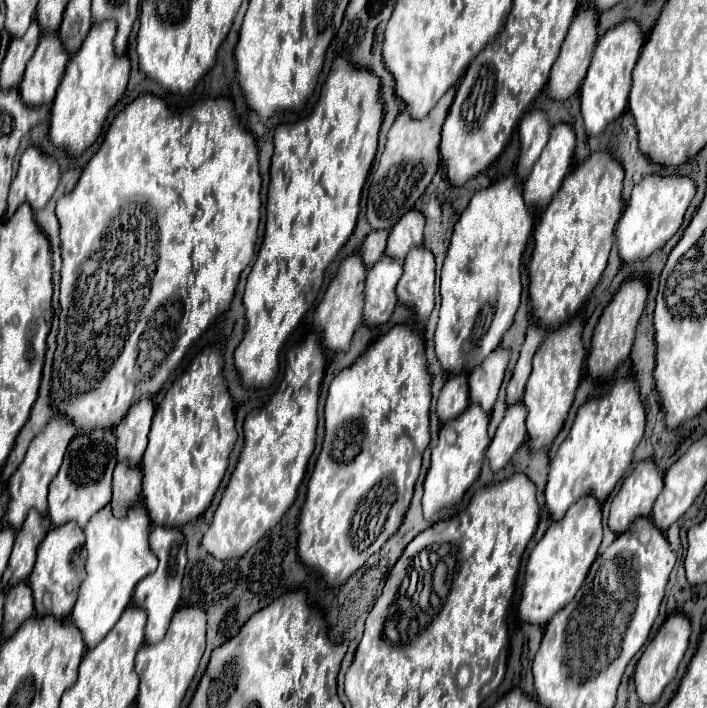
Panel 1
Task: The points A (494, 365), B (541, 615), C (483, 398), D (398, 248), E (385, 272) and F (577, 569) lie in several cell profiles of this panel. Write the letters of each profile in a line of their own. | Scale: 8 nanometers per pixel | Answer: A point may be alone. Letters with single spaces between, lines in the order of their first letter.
A C
B F
D
E

